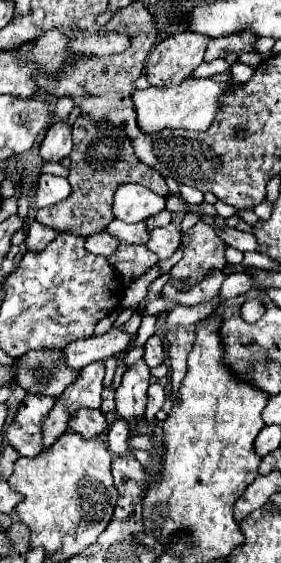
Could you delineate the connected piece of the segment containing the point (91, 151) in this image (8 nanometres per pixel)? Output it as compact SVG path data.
M79 115L73 125L73 151L71 151L71 169L69 183L73 187L73 195L65 199L65 203L57 203L47 209L37 211L37 221L45 227L53 227L59 233L73 233L81 237L89 237L93 233L101 233L115 219L111 205L113 195L119 185L139 183L157 191L159 195L169 195L165 179L145 163L141 163L135 153L129 137L115 127L97 127L89 123L85 115Z

